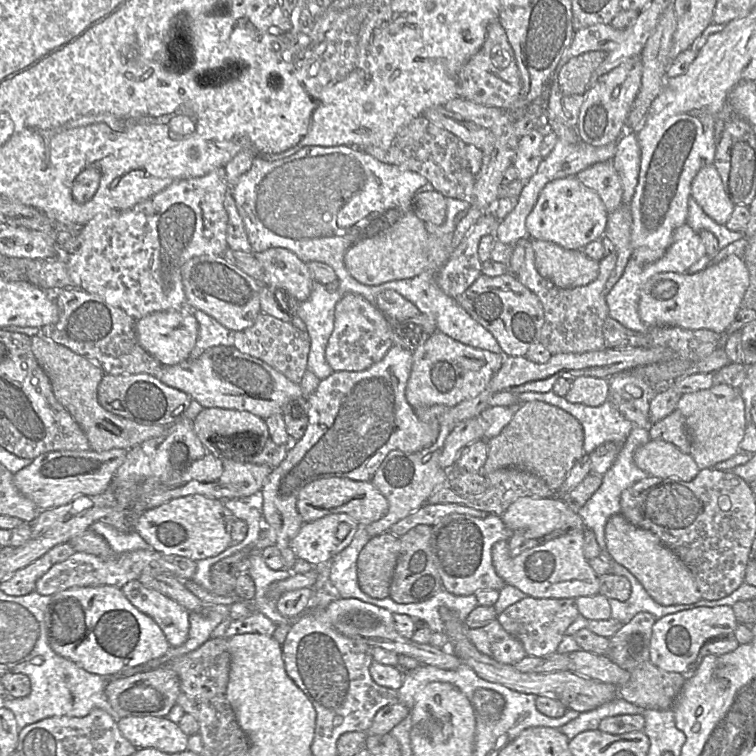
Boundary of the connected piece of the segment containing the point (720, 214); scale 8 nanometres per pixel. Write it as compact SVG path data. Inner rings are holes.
M714 163L704 166L697 173L692 182L691 197L718 224L725 225L735 208L724 190Z

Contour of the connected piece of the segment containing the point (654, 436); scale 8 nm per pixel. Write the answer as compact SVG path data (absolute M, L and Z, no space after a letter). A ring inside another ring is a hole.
M677 409L662 420L653 423L648 433L652 440L670 442L683 453L690 453L691 441L686 430L685 418Z

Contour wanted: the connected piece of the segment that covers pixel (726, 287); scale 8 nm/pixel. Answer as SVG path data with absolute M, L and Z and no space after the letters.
M734 254L693 274L658 273L642 288L638 313L648 327L677 326L689 330L708 329L718 334L727 333L741 310L749 282L749 270L746 264L741 257Z

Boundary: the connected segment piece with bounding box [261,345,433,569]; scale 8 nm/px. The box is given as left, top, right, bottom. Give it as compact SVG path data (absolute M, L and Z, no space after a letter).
M393 345L385 356L363 371L336 371L320 381L317 389L308 397L309 422L303 437L292 441L286 457L266 479L261 492L264 523L276 533L276 546L284 560L284 569L291 569L297 559L292 540L304 524L297 510L298 494L309 483L323 478L348 478L355 481L371 481L373 475L393 450L413 453L433 443L430 425L421 422L408 403L405 390L412 370L413 351Z

